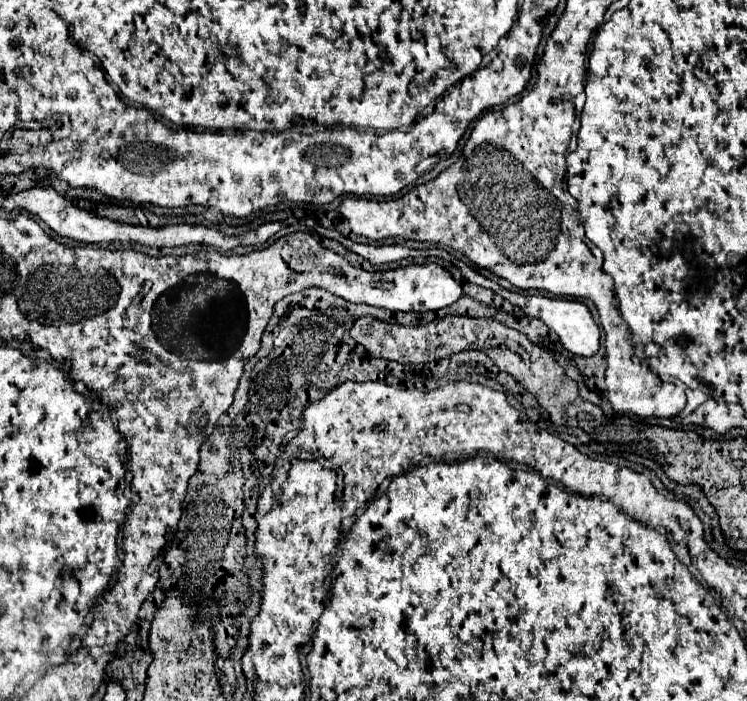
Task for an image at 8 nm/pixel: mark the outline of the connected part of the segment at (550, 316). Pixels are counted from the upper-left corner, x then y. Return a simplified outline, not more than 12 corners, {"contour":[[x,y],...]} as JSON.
{"contour":[[461,263],[465,281],[487,287],[541,319],[575,355],[595,355],[599,331],[581,301],[511,293]]}

